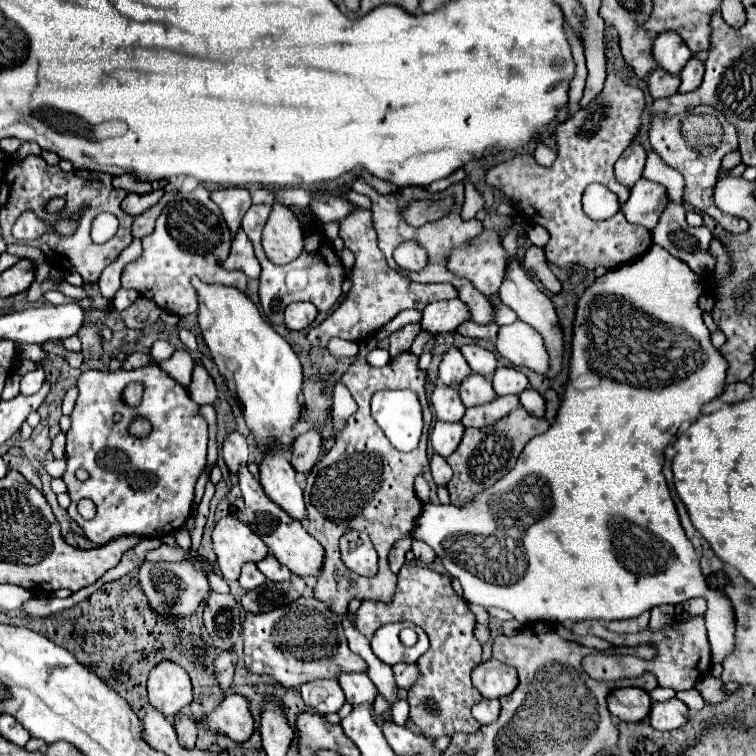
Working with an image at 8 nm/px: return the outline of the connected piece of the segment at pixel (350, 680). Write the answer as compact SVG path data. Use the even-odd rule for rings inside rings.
M341 672L337 676L339 686L345 692L345 700L349 704L361 704L361 702L373 702L377 696L377 688L375 684L369 680L369 676L365 672Z

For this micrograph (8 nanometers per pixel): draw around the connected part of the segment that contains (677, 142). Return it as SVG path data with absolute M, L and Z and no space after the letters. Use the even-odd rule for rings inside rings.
M697 106L689 112L683 112L683 116L655 116L651 122L651 130L649 130L649 142L667 166L671 166L683 174L683 178L685 178L683 200L685 202L689 202L703 214L713 216L727 232L733 232L733 234L747 232L747 228L749 228L747 220L721 212L719 208L715 208L715 200L713 200L713 188L717 184L721 158L725 154L737 150L737 146L739 146L735 128L731 128L731 124L727 124L727 118L721 112L717 112L715 108L709 108L709 106ZM713 118L719 122L719 128L723 128L723 132L721 130L719 132L703 130L703 122L711 124ZM693 122L695 122L695 130L693 130Z

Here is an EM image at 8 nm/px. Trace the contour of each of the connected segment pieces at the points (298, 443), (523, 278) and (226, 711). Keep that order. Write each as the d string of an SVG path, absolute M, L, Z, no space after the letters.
M309 430L293 440L291 464L297 472L307 474L319 456L321 456L321 434L317 430Z
M517 256L513 260L513 264L507 268L507 274L505 274L505 280L503 280L503 286L501 286L501 292L499 292L501 300L515 310L515 314L519 316L519 320L531 324L533 328L539 330L539 334L543 336L543 342L545 342L545 348L547 348L547 354L549 354L549 372L545 374L549 380L561 372L561 360L563 360L563 334L561 334L561 328L559 328L559 322L557 322L557 314L555 314L555 308L553 308L553 302L533 284L533 280L527 276L527 272L521 268Z
M229 694L211 714L201 718L203 724L229 736L235 742L249 740L255 734L255 718L249 710L249 700L241 694Z

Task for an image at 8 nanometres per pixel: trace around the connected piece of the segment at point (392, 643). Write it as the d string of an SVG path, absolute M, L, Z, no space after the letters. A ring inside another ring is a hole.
M393 622L393 624L381 626L375 632L375 636L371 638L371 648L373 648L373 654L389 666L393 666L397 662L409 662L411 664L411 662L417 662L417 658L427 652L429 640L427 640L427 634L419 626L415 626L411 622ZM403 628L413 628L419 634L419 642L413 648L407 648L401 644L399 632Z

